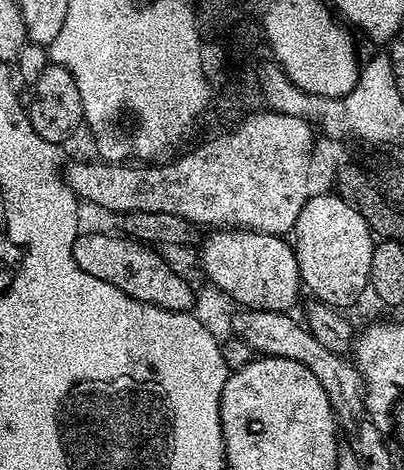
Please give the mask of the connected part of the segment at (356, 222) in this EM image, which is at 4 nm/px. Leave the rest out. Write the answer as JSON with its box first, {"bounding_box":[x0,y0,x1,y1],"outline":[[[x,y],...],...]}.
{"bounding_box":[295,194,375,310],"outline":[[[336,194],[310,195],[297,219],[295,229],[297,265],[302,285],[314,301],[338,310],[349,307],[370,287],[371,254],[375,237],[367,222],[350,204]]]}

